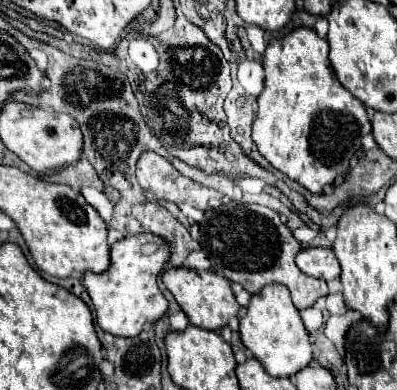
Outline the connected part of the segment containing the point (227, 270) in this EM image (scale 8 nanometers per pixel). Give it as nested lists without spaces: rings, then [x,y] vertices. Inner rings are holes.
[[[235,204],[231,208],[217,208],[205,212],[201,226],[201,246],[207,250],[213,270],[231,282],[241,284],[247,292],[257,294],[269,284],[283,284],[291,290],[293,304],[305,310],[317,302],[317,298],[327,296],[327,282],[305,276],[297,264],[295,256],[301,252],[301,244],[291,234],[289,226],[281,222],[279,214],[267,206],[259,204]]]

